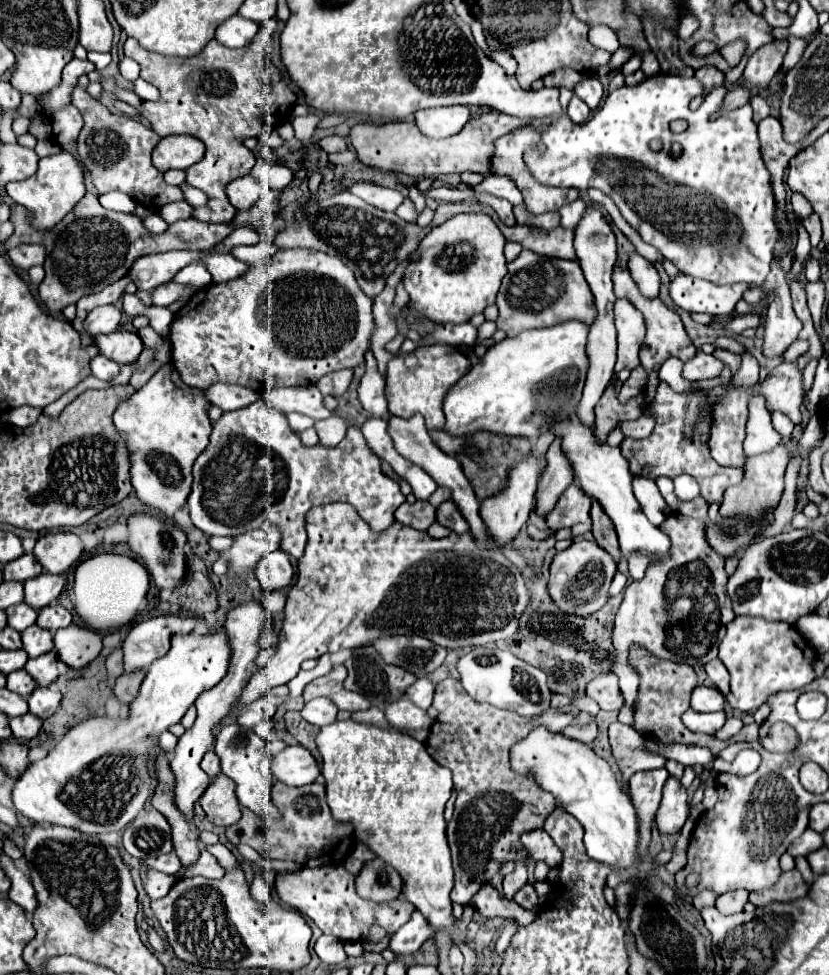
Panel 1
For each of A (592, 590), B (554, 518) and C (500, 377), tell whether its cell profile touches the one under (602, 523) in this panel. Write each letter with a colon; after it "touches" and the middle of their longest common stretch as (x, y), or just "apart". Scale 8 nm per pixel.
A: touches (603, 549)
B: touches (589, 512)
C: touches (611, 523)

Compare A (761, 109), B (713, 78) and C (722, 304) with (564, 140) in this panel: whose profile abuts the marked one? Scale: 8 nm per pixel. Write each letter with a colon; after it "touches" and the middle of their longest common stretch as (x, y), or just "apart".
A: touches (752, 114)
B: touches (700, 82)
C: touches (714, 282)

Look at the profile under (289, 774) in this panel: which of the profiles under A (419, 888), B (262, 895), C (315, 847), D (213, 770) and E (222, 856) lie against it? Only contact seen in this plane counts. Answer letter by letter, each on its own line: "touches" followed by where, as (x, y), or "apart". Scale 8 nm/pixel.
A: touches (320, 769)
B: apart
C: touches (296, 786)
D: apart
E: apart

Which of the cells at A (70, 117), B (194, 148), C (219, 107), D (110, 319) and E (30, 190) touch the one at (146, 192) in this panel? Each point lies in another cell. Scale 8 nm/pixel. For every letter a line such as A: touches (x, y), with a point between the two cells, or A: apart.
A: touches (82, 120)
B: touches (151, 158)
C: touches (139, 118)
D: apart
E: touches (79, 162)

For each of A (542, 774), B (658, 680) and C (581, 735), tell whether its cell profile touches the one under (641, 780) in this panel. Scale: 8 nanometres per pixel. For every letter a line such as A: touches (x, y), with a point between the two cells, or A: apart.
A: touches (637, 826)
B: apart
C: apart

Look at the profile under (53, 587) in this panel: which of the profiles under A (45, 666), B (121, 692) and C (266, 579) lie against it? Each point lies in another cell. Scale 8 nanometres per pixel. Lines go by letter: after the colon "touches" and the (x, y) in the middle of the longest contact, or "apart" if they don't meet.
A: apart
B: apart
C: apart

